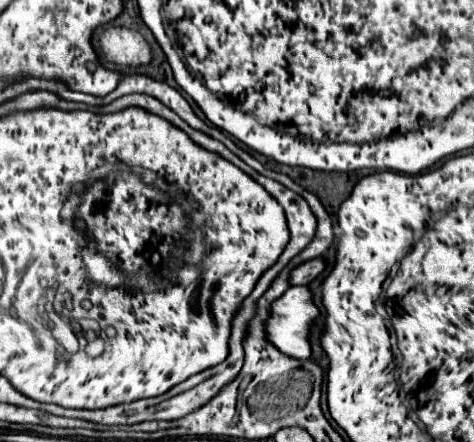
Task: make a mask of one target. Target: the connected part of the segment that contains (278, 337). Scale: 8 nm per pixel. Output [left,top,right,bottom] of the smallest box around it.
[265,286,319,360]

